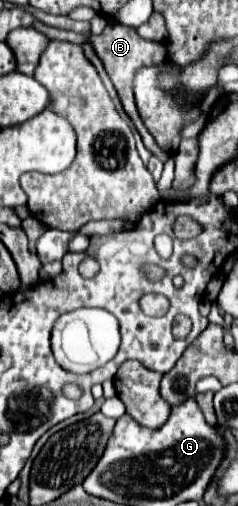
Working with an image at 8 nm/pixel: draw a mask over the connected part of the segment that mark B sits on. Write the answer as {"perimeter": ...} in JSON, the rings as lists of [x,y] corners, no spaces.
{"perimeter":[[[39,20],[33,22],[33,28],[39,30],[41,34],[45,34],[49,40],[61,40],[61,42],[71,42],[71,44],[81,44],[81,46],[89,42],[89,44],[93,46],[95,54],[99,56],[99,60],[103,62],[105,72],[107,72],[107,76],[111,78],[113,88],[117,90],[117,96],[119,96],[119,100],[121,100],[121,104],[123,104],[123,110],[127,112],[127,116],[129,116],[131,122],[135,124],[137,132],[141,134],[145,148],[147,148],[153,156],[157,156],[161,162],[167,162],[167,160],[171,158],[165,150],[159,150],[157,142],[151,138],[151,134],[147,134],[147,128],[143,126],[143,122],[141,122],[141,118],[139,118],[139,112],[137,112],[137,108],[135,108],[135,98],[133,98],[133,76],[135,76],[135,72],[137,72],[139,68],[143,68],[143,66],[159,66],[159,64],[163,64],[163,62],[167,60],[167,46],[165,46],[163,42],[145,40],[145,38],[141,38],[141,36],[137,34],[135,28],[125,26],[125,24],[119,24],[119,22],[109,22],[109,24],[105,26],[105,30],[103,30],[99,36],[95,36],[95,34],[87,34],[87,36],[85,36],[85,34],[75,34],[75,32],[69,32],[69,30],[51,28],[51,26],[45,26],[45,24],[39,22]]]}

